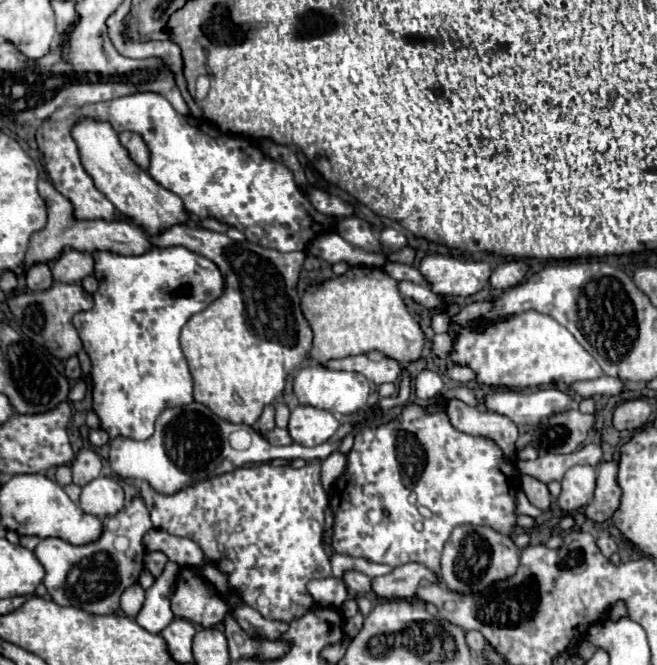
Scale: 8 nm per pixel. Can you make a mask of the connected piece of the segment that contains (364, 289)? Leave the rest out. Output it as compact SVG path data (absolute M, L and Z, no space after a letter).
M350 267L340 277L308 287L302 295L302 313L314 331L312 359L320 363L380 351L406 367L420 357L426 343L420 321L408 311L398 291L398 281L376 267Z

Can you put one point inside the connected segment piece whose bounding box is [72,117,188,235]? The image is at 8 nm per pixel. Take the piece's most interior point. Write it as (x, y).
(132, 191)

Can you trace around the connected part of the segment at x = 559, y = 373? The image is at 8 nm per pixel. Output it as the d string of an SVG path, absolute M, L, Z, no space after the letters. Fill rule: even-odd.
M526 311L502 323L476 333L462 329L454 339L450 359L476 371L476 381L488 387L538 387L540 381L568 385L580 379L598 379L602 375L596 359L574 339L574 335L552 317Z

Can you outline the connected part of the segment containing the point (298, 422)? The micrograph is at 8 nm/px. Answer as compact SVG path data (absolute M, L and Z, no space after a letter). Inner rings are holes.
M298 405L290 413L288 433L296 443L304 447L312 447L326 443L336 433L338 427L340 423L330 411L316 409L310 405Z

